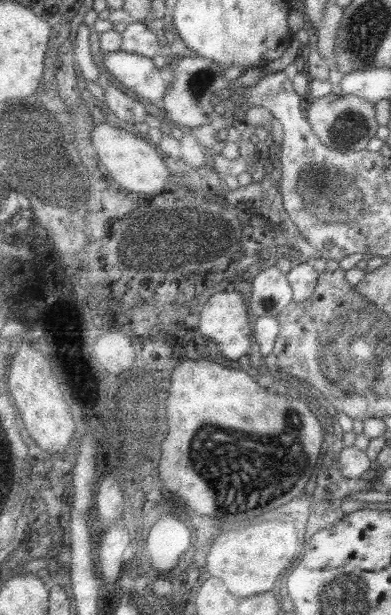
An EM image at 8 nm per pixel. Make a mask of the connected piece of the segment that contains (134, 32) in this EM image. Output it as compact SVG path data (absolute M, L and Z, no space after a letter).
M130 20L121 32L120 52L152 59L161 49L155 34L140 21Z

